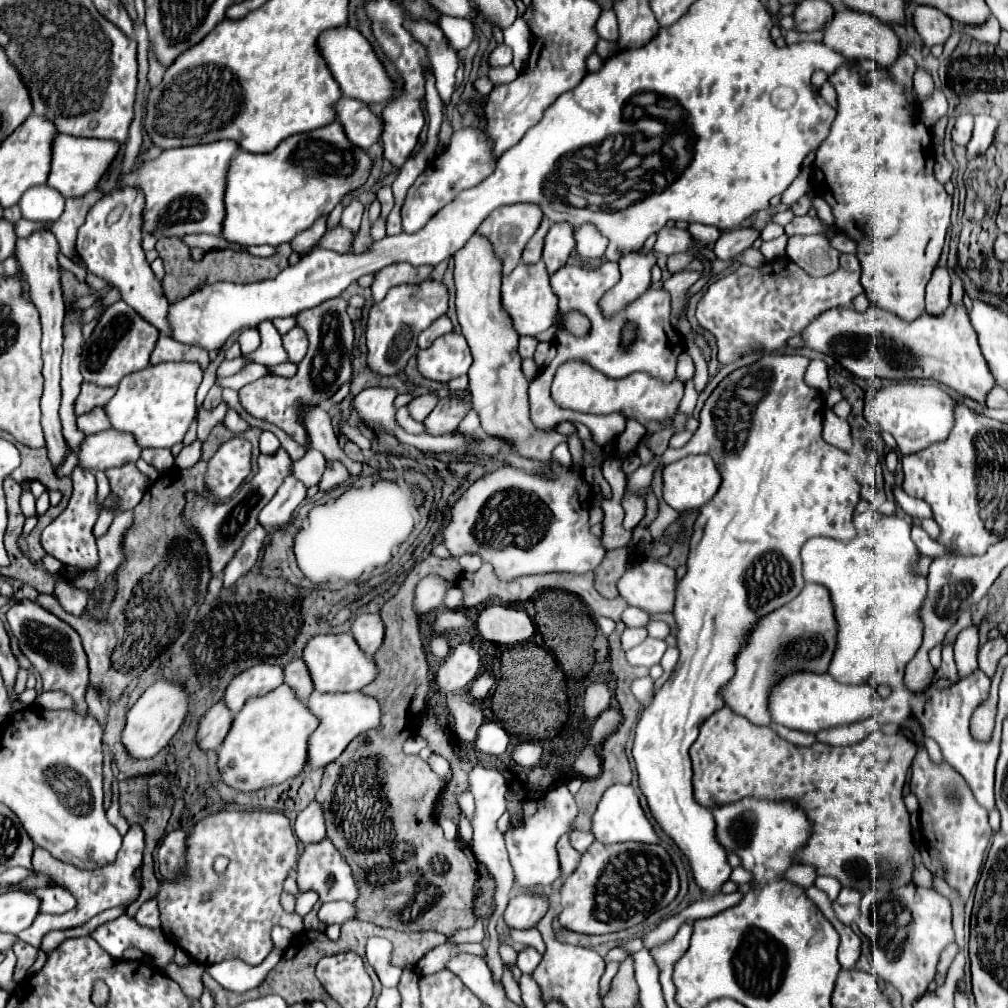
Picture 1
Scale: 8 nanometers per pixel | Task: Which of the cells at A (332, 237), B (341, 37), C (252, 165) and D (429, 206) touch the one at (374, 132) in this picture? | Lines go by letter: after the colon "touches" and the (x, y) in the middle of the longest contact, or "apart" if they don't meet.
A: apart
B: touches (356, 99)
C: touches (348, 137)
D: apart

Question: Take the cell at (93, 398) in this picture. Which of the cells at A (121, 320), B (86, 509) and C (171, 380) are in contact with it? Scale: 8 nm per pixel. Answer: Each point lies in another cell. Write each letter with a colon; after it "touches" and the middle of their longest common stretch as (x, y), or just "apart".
A: touches (98, 385)
B: apart
C: touches (110, 399)

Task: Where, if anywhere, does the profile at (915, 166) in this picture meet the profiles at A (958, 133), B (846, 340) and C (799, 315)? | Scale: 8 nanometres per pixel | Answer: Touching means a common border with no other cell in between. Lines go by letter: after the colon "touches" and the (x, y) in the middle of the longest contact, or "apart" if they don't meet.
A: apart
B: touches (895, 313)
C: touches (861, 273)

